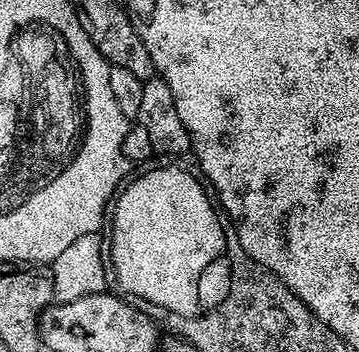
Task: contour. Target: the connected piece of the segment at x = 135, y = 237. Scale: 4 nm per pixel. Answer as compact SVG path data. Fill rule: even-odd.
M152 168L148 176L130 180L123 185L122 191L115 197L114 207L110 212L110 224L112 220L110 268L114 273L115 283L117 280L129 292L127 293L129 297L137 296L132 298L137 301L145 300L145 302L140 301L145 305L157 304L158 307L165 308L165 313L197 315L201 311L200 275L226 252L225 221L209 189L199 179L196 181L184 168Z

